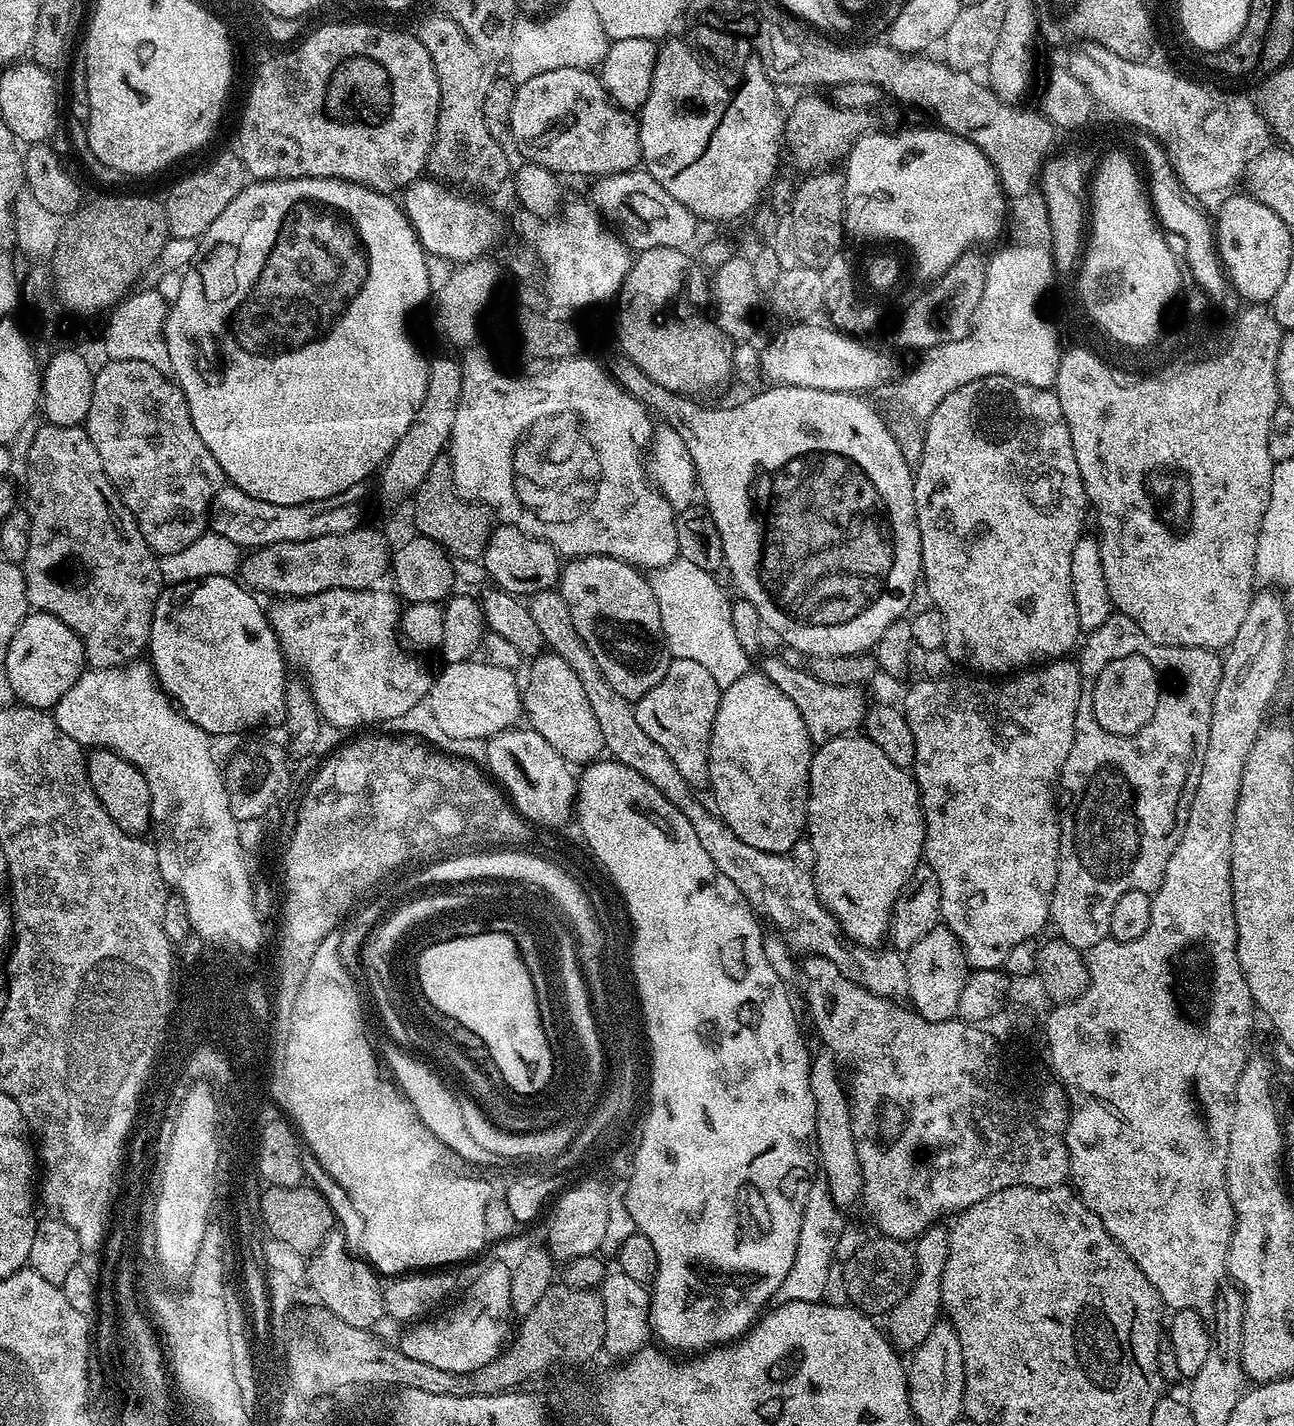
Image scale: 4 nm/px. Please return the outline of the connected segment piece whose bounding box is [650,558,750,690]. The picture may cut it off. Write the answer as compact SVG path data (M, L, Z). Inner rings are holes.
M676 559L665 568L657 568L651 573L652 589L660 607L663 637L669 652L677 660L690 658L714 674L721 690L734 686L750 670L748 652L736 633L732 621L732 604L726 593L720 589L717 577L706 570L698 570L694 562Z

